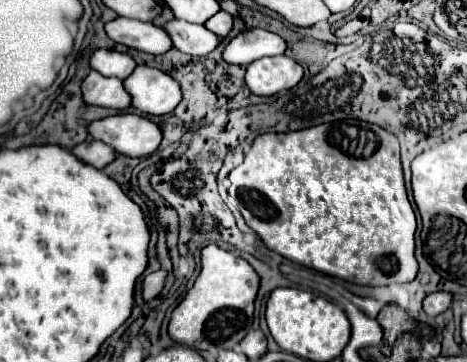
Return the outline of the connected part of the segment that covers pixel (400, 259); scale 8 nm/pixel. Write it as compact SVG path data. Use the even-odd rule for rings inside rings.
M342 120L298 132L256 136L244 162L230 172L230 182L230 198L246 224L276 254L360 286L404 284L416 278L416 218L406 196L398 138L384 128L362 120Z

